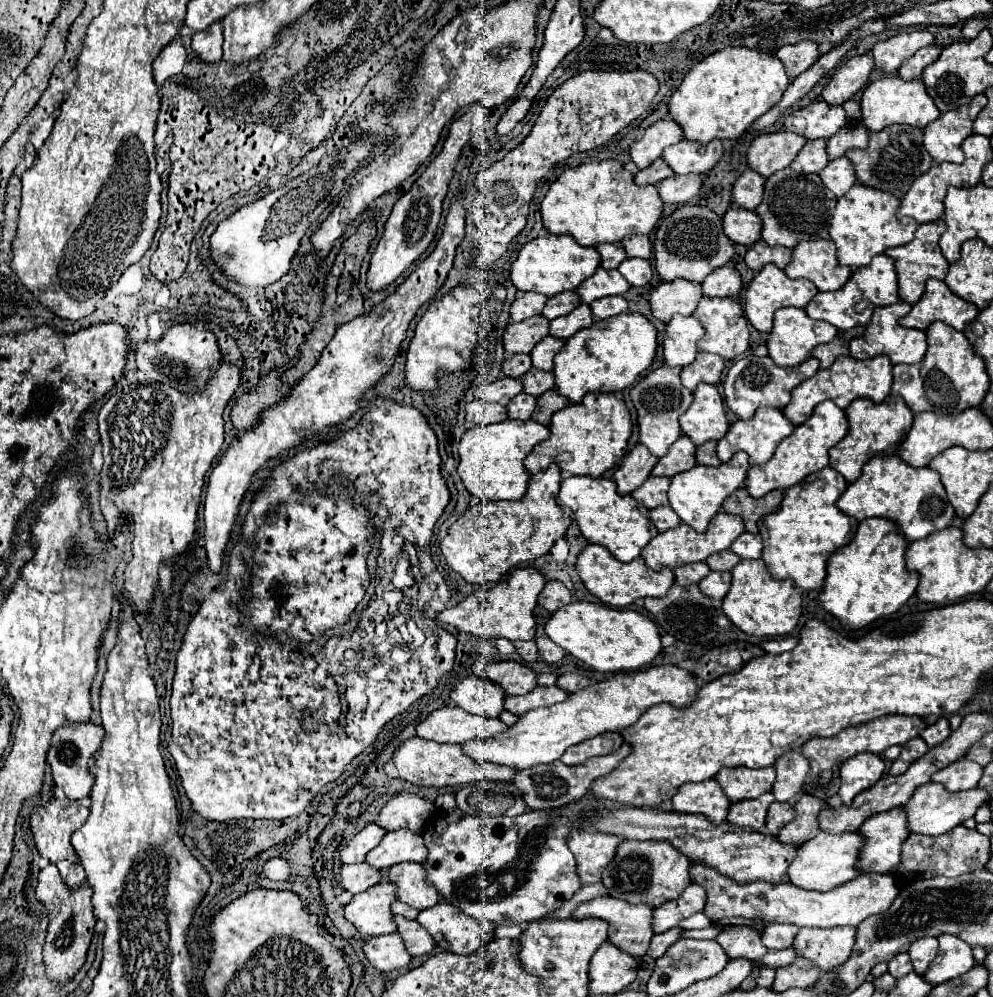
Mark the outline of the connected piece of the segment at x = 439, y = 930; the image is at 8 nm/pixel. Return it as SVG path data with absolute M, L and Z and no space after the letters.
M445 900L421 910L417 920L433 934L441 948L453 954L473 954L485 942L493 940L495 934L493 922L477 922Z

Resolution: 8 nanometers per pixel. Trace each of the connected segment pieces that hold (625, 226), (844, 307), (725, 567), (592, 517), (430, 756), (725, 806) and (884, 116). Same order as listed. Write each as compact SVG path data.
M619 160L589 162L567 168L541 202L541 218L551 234L569 234L581 246L619 242L631 234L649 234L663 216L663 200L655 186L637 186Z
M879 254L871 260L869 266L855 270L841 290L837 290L837 292L819 292L807 304L805 312L813 320L823 320L823 322L829 322L829 324L837 326L839 330L849 330L849 328L855 328L855 326L867 326L871 322L875 306L889 306L889 304L895 304L895 302L901 302L899 288L897 288L895 260L885 256L885 254Z
M723 550L723 552L719 552L719 554L709 556L705 562L709 564L711 570L717 570L717 572L729 572L729 570L733 570L733 568L737 566L739 560L741 560L741 558L739 558L735 552Z
M569 476L561 482L559 498L565 506L569 506L575 514L581 534L593 542L601 544L621 562L631 562L641 556L643 548L653 540L659 532L655 524L641 512L637 500L633 496L619 496L617 486L609 478L593 478L593 476Z
M409 738L405 744L399 746L399 750L393 756L393 764L397 768L397 778L419 784L419 786L465 786L469 782L479 780L501 780L509 782L519 770L513 770L509 766L497 766L497 764L479 764L471 756L463 752L459 744L437 744L425 738Z
M715 778L705 782L687 782L677 790L673 796L673 810L677 812L689 812L689 814L703 814L715 824L723 822L727 818L729 810L729 798L719 786Z
M885 76L881 80L871 82L861 96L861 112L863 112L863 122L867 130L879 132L889 124L909 124L917 128L925 128L933 120L941 116L939 108L931 100L931 96L925 90L925 84L921 80L905 82L899 76Z

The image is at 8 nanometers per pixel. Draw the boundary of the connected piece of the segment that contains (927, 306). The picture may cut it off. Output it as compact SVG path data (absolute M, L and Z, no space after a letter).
M931 278L927 280L927 290L923 292L921 300L913 304L911 312L901 320L901 326L927 330L929 324L941 320L953 326L955 330L963 330L965 324L977 318L977 314L977 306L955 296L943 280Z

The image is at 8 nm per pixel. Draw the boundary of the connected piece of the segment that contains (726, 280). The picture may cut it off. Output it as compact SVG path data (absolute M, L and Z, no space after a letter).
M723 266L719 270L713 270L703 282L703 294L705 296L739 296L743 290L741 274L733 266Z

